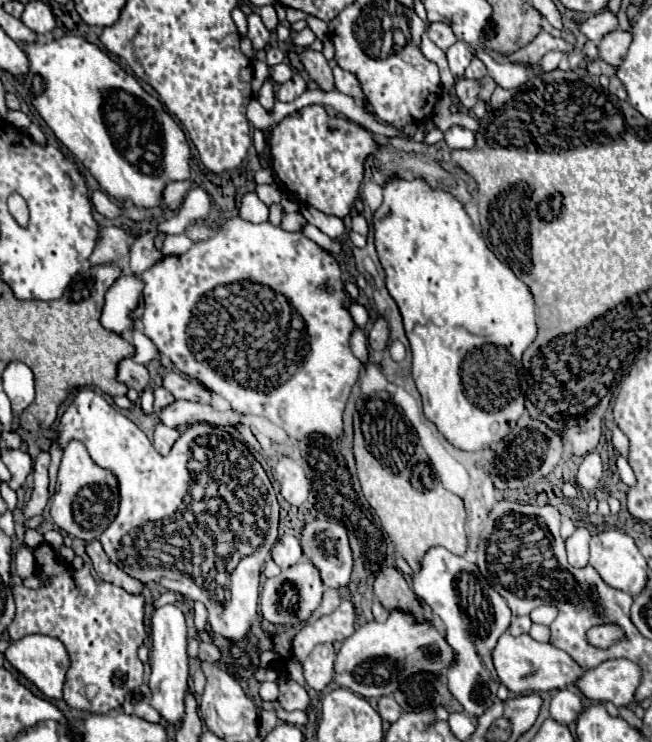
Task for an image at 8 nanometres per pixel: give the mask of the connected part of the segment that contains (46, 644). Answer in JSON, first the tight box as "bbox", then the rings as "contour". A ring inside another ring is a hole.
{"bbox":[6,635,70,699],"contour":[[[28,635],[20,641],[12,641],[6,651],[6,659],[20,675],[24,675],[32,685],[36,685],[42,695],[46,695],[48,699],[62,699],[62,687],[64,677],[70,669],[70,657],[66,647],[58,639],[46,635]]]}

